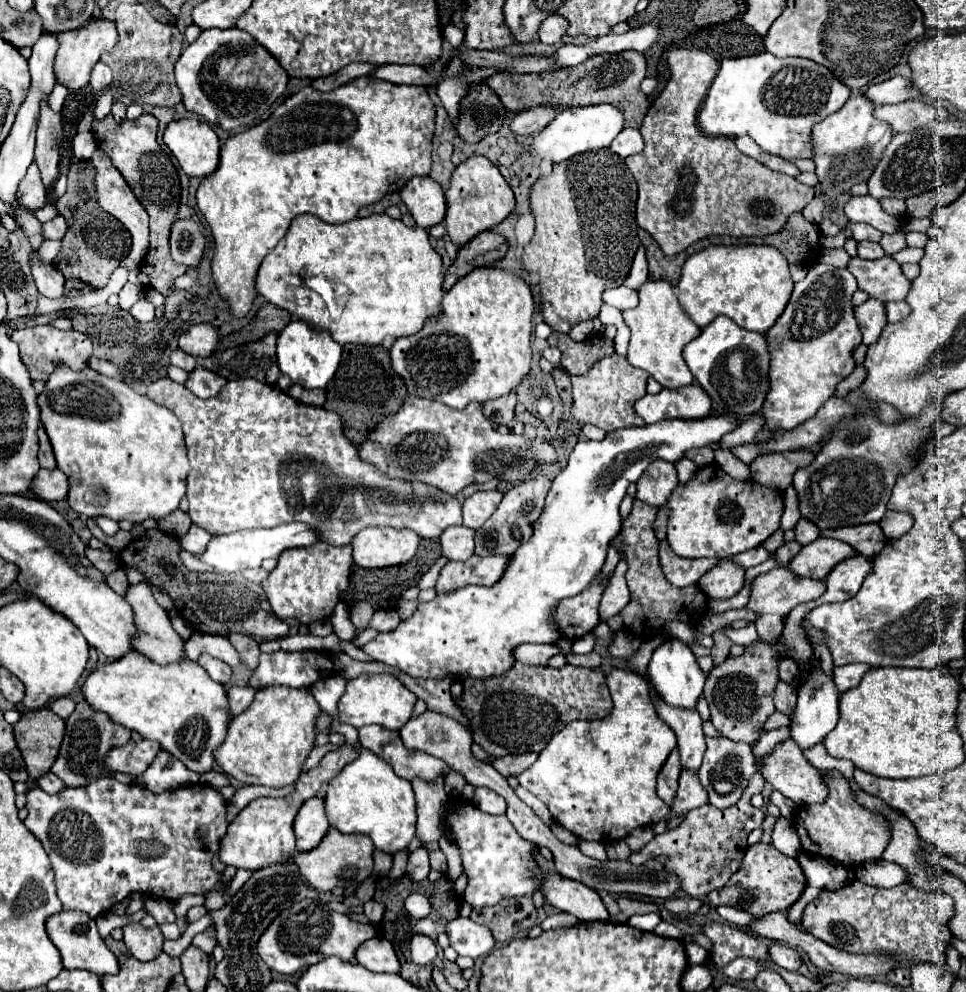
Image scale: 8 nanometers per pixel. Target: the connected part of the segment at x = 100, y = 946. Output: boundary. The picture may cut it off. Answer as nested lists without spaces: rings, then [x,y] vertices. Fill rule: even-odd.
[[[63,910],[63,912],[57,912],[51,918],[47,918],[45,928],[47,928],[47,934],[49,934],[51,942],[61,952],[63,968],[67,968],[67,970],[73,970],[73,968],[89,970],[89,972],[99,974],[99,976],[119,972],[119,964],[117,964],[115,954],[105,946],[103,938],[97,932],[95,920],[91,920],[87,914],[81,914],[79,910],[71,910],[71,912]]]

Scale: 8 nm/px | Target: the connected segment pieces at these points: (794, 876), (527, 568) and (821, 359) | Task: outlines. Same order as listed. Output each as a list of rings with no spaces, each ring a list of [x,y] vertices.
[[[757,842],[757,844],[747,848],[747,854],[743,858],[741,868],[729,878],[729,882],[721,890],[713,890],[707,896],[709,896],[709,902],[713,906],[727,904],[727,906],[735,906],[739,910],[745,910],[753,916],[763,916],[763,914],[769,914],[773,910],[783,910],[783,908],[793,906],[799,900],[801,892],[805,890],[805,884],[807,882],[805,882],[803,870],[795,858],[781,854],[771,844]]]
[[[729,416],[703,418],[703,420],[663,420],[643,428],[623,428],[609,432],[603,440],[579,440],[573,448],[567,466],[555,476],[543,512],[535,522],[533,536],[521,544],[509,558],[509,566],[501,576],[501,582],[493,586],[465,586],[453,594],[437,594],[431,602],[421,602],[411,618],[401,620],[395,630],[377,634],[363,650],[377,662],[399,668],[413,678],[491,678],[505,674],[517,660],[513,650],[523,642],[557,642],[561,632],[553,622],[553,610],[563,598],[577,596],[585,584],[595,580],[605,564],[607,544],[621,530],[619,504],[627,494],[627,486],[637,482],[643,470],[657,458],[677,462],[689,448],[701,448],[709,442],[717,442],[723,434],[737,428],[737,422]]]
[[[813,264],[807,276],[795,284],[791,300],[779,320],[765,334],[769,346],[769,394],[757,412],[769,430],[793,430],[813,418],[833,396],[835,386],[853,368],[853,350],[861,344],[861,332],[853,316],[851,294],[857,280],[847,268]]]

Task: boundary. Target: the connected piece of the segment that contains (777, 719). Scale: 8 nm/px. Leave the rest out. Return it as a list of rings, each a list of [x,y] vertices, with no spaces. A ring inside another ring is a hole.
[[[773,712],[771,716],[769,716],[769,720],[765,722],[765,730],[769,732],[769,730],[775,730],[775,728],[781,728],[781,726],[789,726],[789,718],[783,714],[783,712]]]

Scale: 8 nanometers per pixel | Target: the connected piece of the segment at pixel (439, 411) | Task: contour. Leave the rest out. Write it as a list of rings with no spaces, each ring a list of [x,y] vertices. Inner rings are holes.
[[[407,396],[401,410],[389,418],[385,418],[369,436],[365,444],[359,446],[361,458],[373,462],[377,470],[387,474],[389,478],[405,480],[405,482],[427,482],[447,494],[459,494],[469,484],[485,484],[489,480],[499,480],[507,484],[519,484],[525,480],[531,480],[533,474],[537,474],[543,466],[551,466],[557,462],[557,448],[541,438],[525,438],[515,434],[499,434],[491,428],[491,422],[483,416],[481,404],[471,402],[463,410],[453,410],[441,402],[425,400]]]

